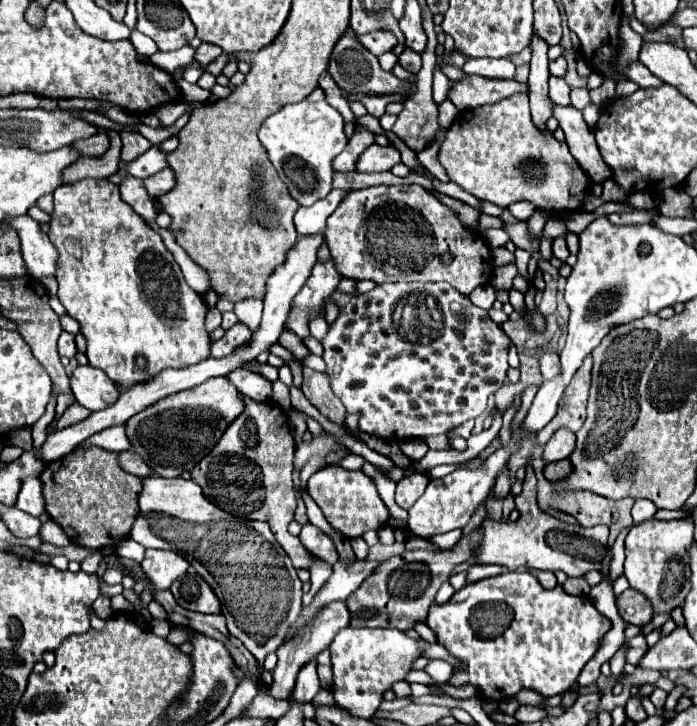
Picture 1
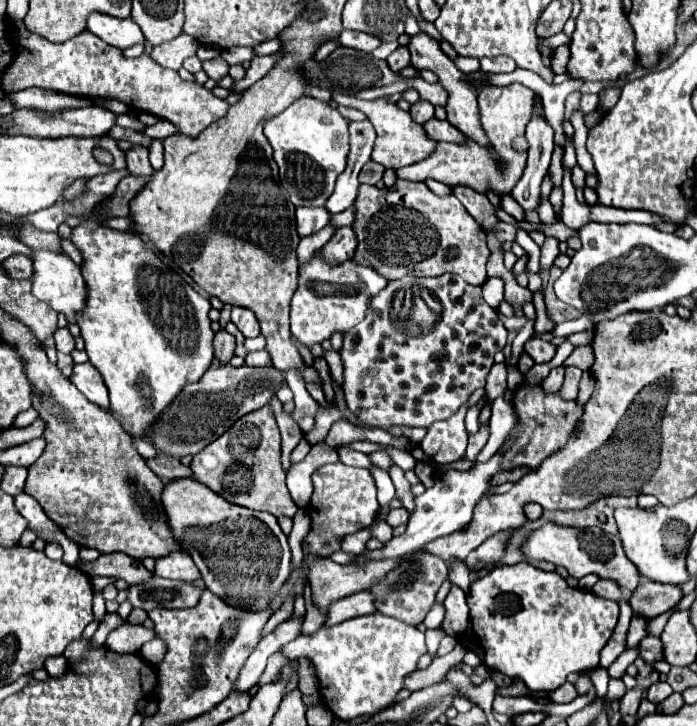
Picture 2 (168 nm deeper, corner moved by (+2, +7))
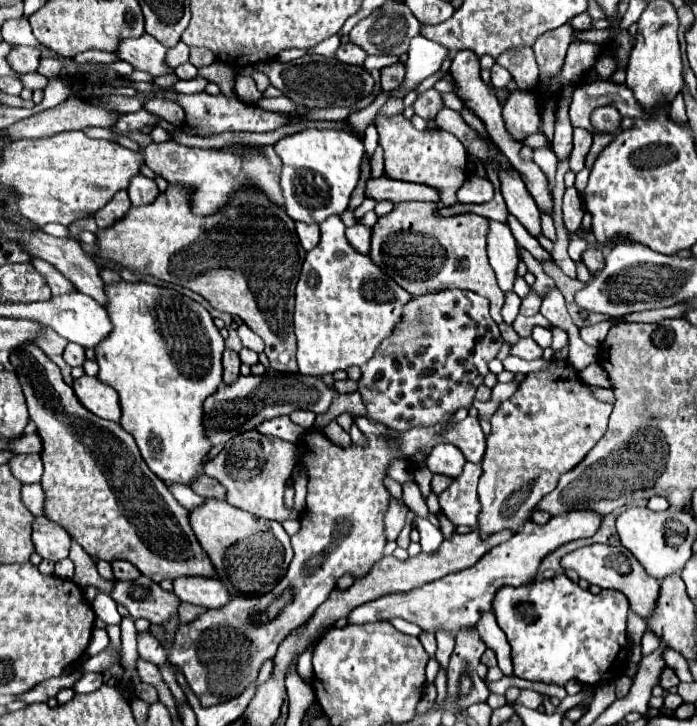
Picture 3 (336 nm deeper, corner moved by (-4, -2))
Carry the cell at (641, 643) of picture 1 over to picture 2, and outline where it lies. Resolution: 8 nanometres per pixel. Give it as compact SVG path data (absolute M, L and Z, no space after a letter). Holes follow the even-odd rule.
M645 636L639 646L637 646L637 652L639 652L639 658L643 658L647 664L651 664L653 660L661 660L661 652L663 652L663 646L661 646L661 640L655 638L655 636Z

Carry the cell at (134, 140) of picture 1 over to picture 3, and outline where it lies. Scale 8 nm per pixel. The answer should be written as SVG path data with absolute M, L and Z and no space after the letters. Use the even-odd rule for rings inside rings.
M135 175L135 177L131 179L131 183L129 183L127 193L129 193L131 203L133 203L135 207L139 207L139 205L153 203L155 197L159 195L159 189L157 189L155 181L147 179L145 175Z

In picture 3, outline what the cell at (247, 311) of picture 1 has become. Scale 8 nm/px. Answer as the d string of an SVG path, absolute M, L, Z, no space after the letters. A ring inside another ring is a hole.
M247 325L239 327L239 337L241 337L243 347L247 347L247 349L251 349L255 353L263 353L263 339L259 335L255 335Z

